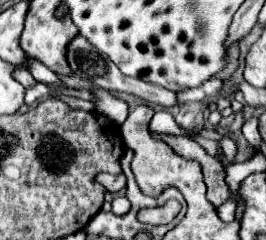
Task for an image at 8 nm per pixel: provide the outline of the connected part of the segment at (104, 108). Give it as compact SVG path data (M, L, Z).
M92 90L92 96L94 96L94 106L96 106L96 112L108 116L112 122L124 122L126 116L128 116L128 104L120 98L116 98L114 94L106 92L106 90Z

